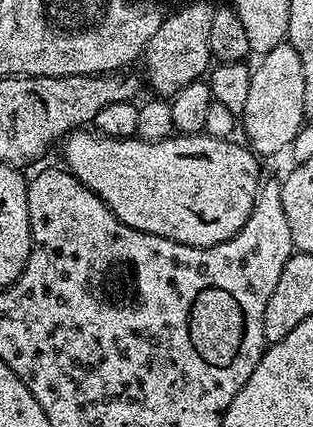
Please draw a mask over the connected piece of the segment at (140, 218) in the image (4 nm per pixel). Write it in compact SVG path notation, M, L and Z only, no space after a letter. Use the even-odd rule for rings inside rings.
M75 130L69 132L63 137L64 144L64 161L63 167L71 172L73 176L81 180L84 185L92 192L96 192L103 198L108 209L120 219L126 226L130 226L139 232L146 234L154 234L161 236L167 240L172 240L176 244L185 244L186 246L194 246L195 248L209 248L215 244L226 242L234 234L238 234L238 230L242 230L244 223L250 218L250 214L256 205L256 198L260 195L262 187L262 179L260 180L260 164L255 152L243 143L235 144L235 139L219 140L207 134L197 134L194 136L185 136L183 134L173 134L167 140L159 140L158 142L146 142L139 138L117 138L115 136L101 136L95 130Z

